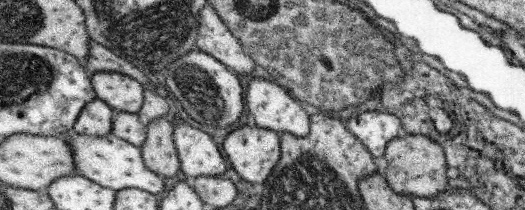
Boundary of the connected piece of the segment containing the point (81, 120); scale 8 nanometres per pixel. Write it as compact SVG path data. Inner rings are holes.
M94 98L80 110L71 132L76 135L106 136L111 133L114 114L102 100Z

